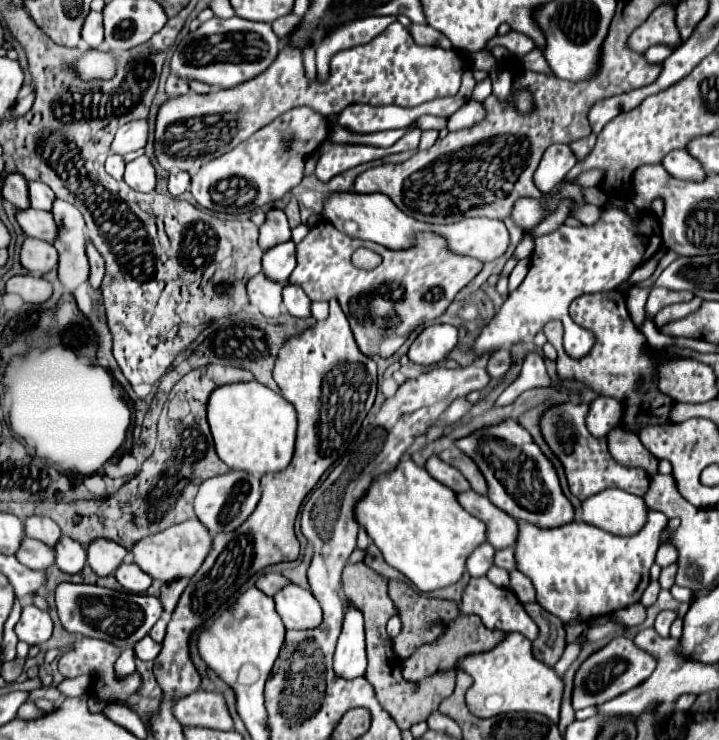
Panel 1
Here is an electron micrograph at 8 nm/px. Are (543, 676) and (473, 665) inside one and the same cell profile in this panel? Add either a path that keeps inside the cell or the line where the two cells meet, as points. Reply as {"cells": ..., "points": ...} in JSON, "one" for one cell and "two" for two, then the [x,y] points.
{"cells":"one","points":[[538,682]]}

